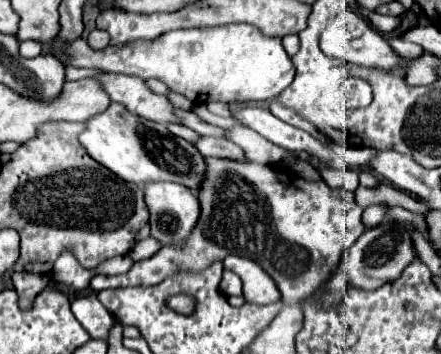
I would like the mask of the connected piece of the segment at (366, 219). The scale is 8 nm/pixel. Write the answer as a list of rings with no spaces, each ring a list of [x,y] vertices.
[[[381,203],[379,205],[371,205],[371,207],[367,207],[363,211],[363,225],[367,229],[377,227],[383,219],[385,219],[385,205],[381,205]]]

